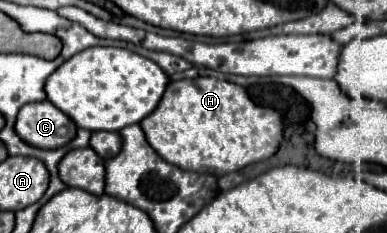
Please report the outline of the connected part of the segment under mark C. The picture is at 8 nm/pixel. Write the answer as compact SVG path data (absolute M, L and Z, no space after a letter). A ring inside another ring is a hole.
M48 100L26 104L18 112L16 134L34 148L60 148L76 136L76 124Z

